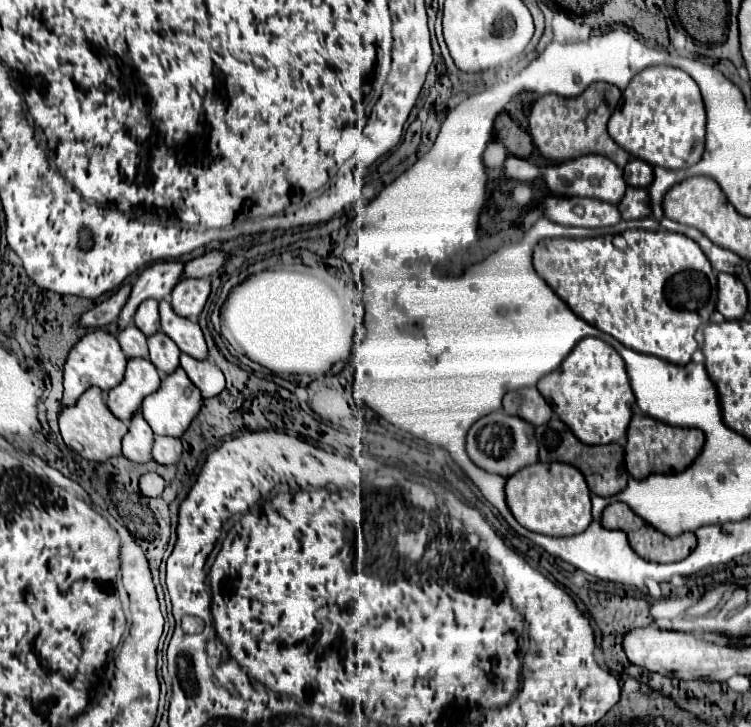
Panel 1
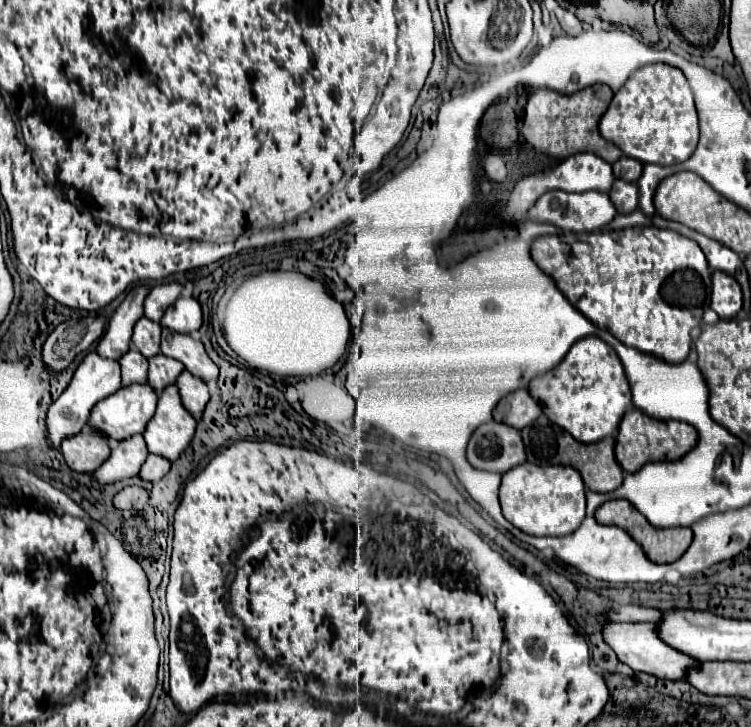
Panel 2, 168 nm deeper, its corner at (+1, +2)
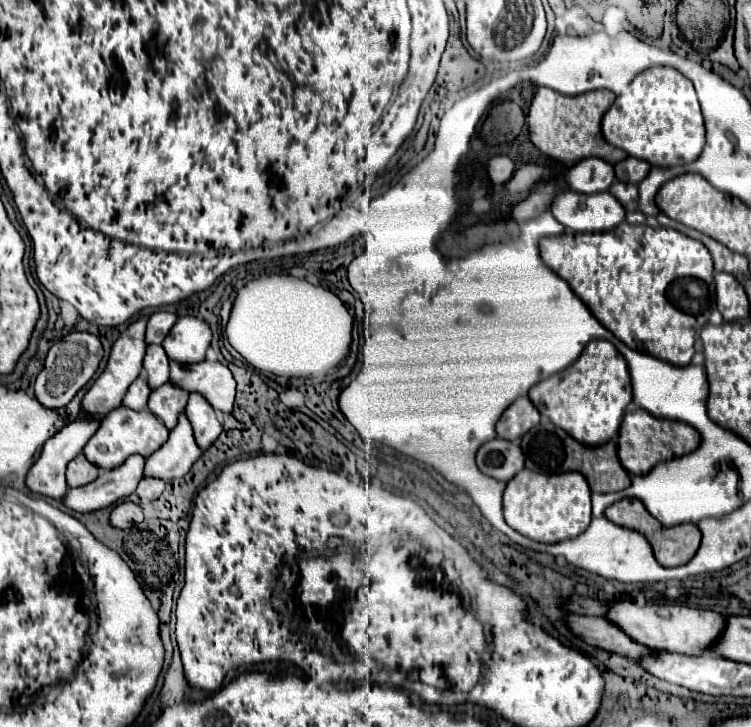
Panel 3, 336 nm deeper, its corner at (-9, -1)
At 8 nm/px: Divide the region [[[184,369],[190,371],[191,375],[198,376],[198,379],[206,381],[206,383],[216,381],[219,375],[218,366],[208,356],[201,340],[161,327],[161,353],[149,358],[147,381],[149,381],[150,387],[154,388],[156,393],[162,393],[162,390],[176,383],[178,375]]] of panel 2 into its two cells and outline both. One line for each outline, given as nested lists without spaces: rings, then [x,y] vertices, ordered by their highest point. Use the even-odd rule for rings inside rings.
[[[161,327],[161,353],[171,359],[180,360],[191,375],[198,376],[198,379],[206,383],[218,378],[218,366],[208,356],[202,341],[192,338],[191,335],[183,335]]]
[[[159,353],[149,358],[149,371],[147,381],[156,393],[176,383],[178,375],[184,371],[180,360],[171,359]]]

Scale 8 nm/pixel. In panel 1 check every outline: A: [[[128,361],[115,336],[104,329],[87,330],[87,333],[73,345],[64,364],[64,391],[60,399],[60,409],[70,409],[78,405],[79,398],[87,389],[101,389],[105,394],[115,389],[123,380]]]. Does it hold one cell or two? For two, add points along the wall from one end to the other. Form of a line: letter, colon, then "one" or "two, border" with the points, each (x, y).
A: one

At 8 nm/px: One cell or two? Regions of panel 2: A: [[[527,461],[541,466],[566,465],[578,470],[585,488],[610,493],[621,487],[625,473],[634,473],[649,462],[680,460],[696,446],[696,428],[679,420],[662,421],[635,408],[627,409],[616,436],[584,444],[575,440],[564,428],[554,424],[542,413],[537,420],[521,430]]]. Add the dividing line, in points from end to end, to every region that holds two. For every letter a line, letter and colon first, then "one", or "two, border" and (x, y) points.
A: two, border (615, 436), (615, 460), (625, 472)

